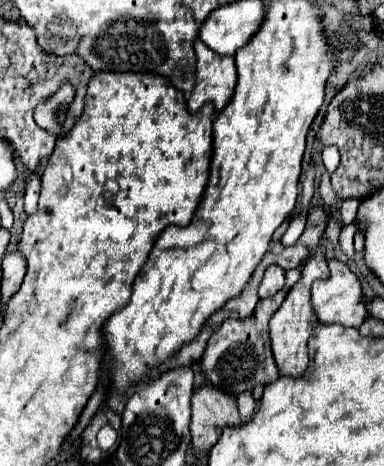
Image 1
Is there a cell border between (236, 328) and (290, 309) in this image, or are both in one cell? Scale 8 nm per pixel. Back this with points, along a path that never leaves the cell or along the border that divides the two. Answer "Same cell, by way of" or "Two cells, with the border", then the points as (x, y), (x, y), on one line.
Two cells, with the border (281, 376), (271, 348), (269, 322), (272, 315), (284, 302), (285, 294), (289, 290)

